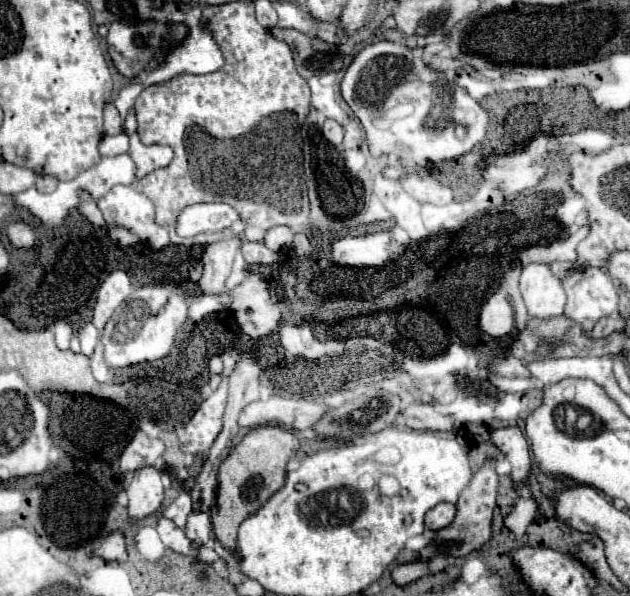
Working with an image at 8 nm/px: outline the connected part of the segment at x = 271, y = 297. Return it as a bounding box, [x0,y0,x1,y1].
[231,274,281,338]

